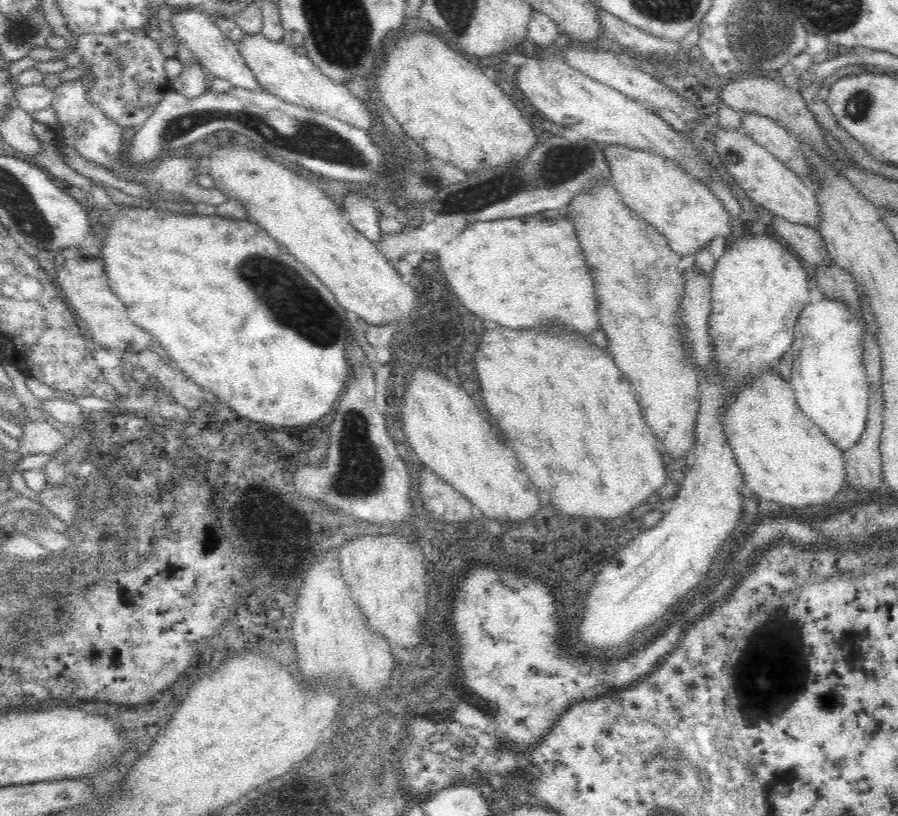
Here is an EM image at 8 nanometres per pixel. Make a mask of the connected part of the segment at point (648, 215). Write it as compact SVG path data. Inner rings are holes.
M607 145L604 149L604 157L610 165L610 177L614 181L613 188L621 195L624 205L634 211L643 222L662 234L676 254L681 257L696 254L703 248L712 247L715 239L724 239L728 242L727 239L733 234L733 221L728 211L711 189L683 172L678 164L673 164L656 153L632 150L625 146Z

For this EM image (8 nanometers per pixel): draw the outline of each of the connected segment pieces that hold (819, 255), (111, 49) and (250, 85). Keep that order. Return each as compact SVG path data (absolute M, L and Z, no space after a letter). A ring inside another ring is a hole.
M774 217L774 229L779 238L802 262L808 262L816 270L833 264L824 239L817 230L798 226L780 217Z
M140 30L138 33L120 31L108 36L82 35L77 38L77 47L74 52L80 55L80 60L85 67L80 79L86 83L90 103L98 107L109 119L116 121L122 130L128 130L128 128L136 130L142 126L145 120L156 110L164 93L173 88L173 79L165 71L167 56L148 31ZM120 62L123 62L123 69L118 68Z
M180 9L173 12L171 24L176 29L178 36L195 54L209 78L228 80L235 88L269 93L258 82L258 79L255 78L254 73L246 64L244 57L238 50L237 43L228 38L210 16L206 16L200 11L196 12L193 9Z

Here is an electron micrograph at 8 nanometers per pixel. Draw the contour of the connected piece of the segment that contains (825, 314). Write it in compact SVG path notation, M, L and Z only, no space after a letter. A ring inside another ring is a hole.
M824 298L819 304L808 304L798 317L793 345L789 350L793 363L788 382L799 407L818 428L841 450L850 450L867 425L869 386L862 358L862 325L846 303Z

